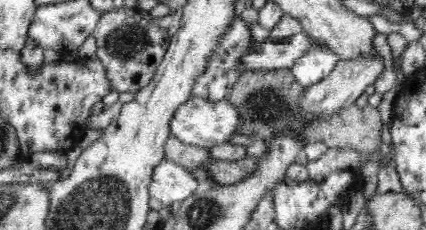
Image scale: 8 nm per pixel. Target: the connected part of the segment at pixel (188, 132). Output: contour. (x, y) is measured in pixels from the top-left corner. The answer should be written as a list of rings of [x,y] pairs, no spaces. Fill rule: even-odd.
[[[193,96],[189,102],[180,106],[172,121],[172,134],[186,144],[191,144],[205,150],[229,143],[235,134],[245,130],[245,118],[240,108],[237,108],[228,97],[214,101],[203,97]]]

